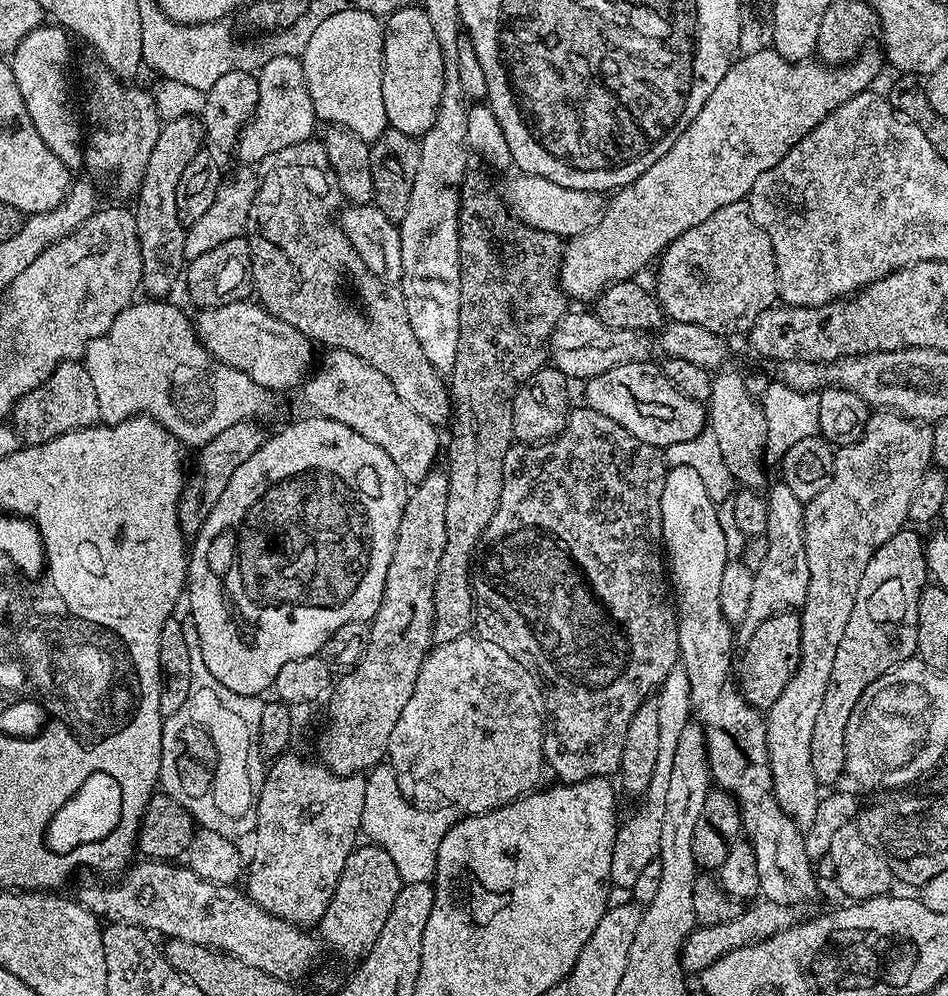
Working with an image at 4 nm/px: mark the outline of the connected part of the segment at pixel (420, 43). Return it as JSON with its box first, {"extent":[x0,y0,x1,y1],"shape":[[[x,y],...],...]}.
{"extent":[382,6,443,138],"shape":[[[420,6],[399,9],[384,24],[382,102],[391,127],[421,138],[434,124],[443,90],[442,52],[430,20]]]}

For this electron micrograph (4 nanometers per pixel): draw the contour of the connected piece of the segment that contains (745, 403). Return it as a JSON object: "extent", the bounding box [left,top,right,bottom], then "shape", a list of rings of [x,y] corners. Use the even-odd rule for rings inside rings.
{"extent":[706,371,768,490],"shape":[[[728,371],[711,377],[712,392],[706,401],[706,420],[714,438],[718,438],[727,475],[731,479],[733,476],[737,485],[760,490],[765,487],[764,447],[768,444],[768,420],[760,409],[761,401],[746,390],[744,376]]]}

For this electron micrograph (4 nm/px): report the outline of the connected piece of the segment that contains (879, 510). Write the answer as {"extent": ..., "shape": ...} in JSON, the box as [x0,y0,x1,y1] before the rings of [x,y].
{"extent":[766,410,932,830],"shape":[[[876,410],[869,415],[866,430],[858,442],[835,449],[832,481],[826,490],[822,490],[822,494],[818,494],[818,498],[807,501],[804,509],[804,541],[806,562],[810,562],[810,590],[806,590],[806,602],[798,612],[802,626],[800,661],[794,678],[786,682],[786,690],[778,694],[778,702],[774,702],[774,706],[766,712],[772,792],[784,813],[801,830],[808,829],[814,822],[822,799],[822,788],[816,783],[814,766],[810,762],[810,738],[814,734],[814,718],[818,718],[818,710],[822,710],[822,698],[826,698],[826,686],[830,686],[830,670],[834,670],[838,642],[842,642],[842,634],[846,634],[846,622],[850,622],[850,614],[854,611],[858,585],[862,583],[862,574],[866,574],[870,558],[874,558],[876,551],[909,523],[910,502],[914,502],[914,494],[918,494],[922,478],[932,467],[931,427],[918,420],[907,420],[897,412]]]}

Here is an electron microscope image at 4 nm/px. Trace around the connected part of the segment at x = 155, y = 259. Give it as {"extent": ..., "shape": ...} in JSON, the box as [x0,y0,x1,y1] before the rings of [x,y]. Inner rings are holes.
{"extent":[134,116,206,298],"shape":[[[196,116],[174,117],[163,125],[158,134],[158,142],[154,142],[154,150],[146,162],[146,174],[142,178],[142,186],[134,197],[134,215],[138,226],[138,246],[142,250],[142,278],[140,283],[143,291],[152,298],[167,297],[167,292],[176,284],[176,279],[181,279],[186,268],[184,255],[184,234],[186,226],[178,218],[178,178],[182,178],[182,170],[190,163],[190,158],[198,154],[205,147],[206,137],[204,125]]]}

